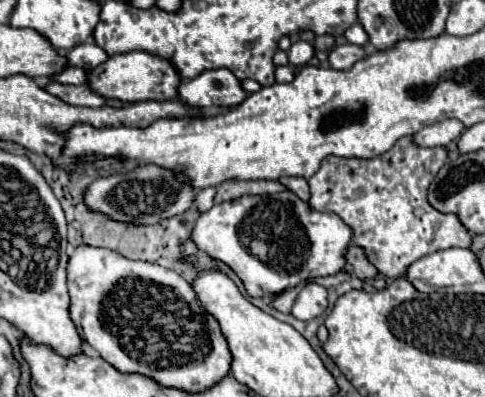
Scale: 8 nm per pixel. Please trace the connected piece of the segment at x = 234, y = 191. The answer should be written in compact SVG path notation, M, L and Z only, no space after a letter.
M224 181L224 185L216 187L214 203L234 201L244 195L272 195L284 191L284 185L278 181Z

